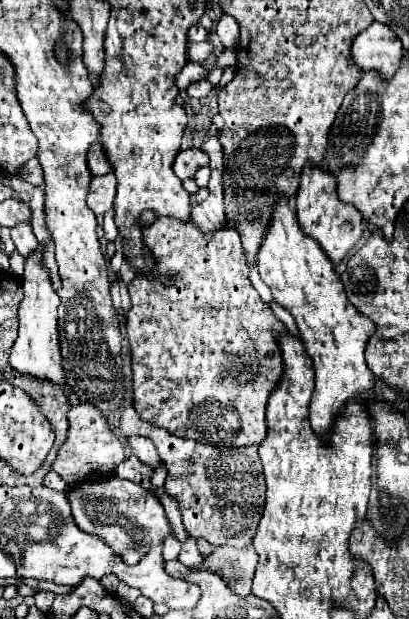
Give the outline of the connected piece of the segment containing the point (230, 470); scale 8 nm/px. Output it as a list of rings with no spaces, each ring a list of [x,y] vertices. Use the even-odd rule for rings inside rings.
[[[133,406],[123,408],[121,420],[119,420],[119,432],[121,436],[145,436],[153,440],[163,464],[167,466],[167,480],[165,480],[165,492],[179,504],[181,518],[185,530],[193,538],[205,538],[213,546],[235,546],[235,548],[245,548],[251,544],[255,530],[259,526],[263,506],[265,506],[265,478],[263,478],[263,466],[257,456],[257,444],[237,448],[237,446],[209,446],[201,444],[189,438],[179,438],[167,432],[165,428],[151,426],[149,422],[141,420],[135,412]]]

